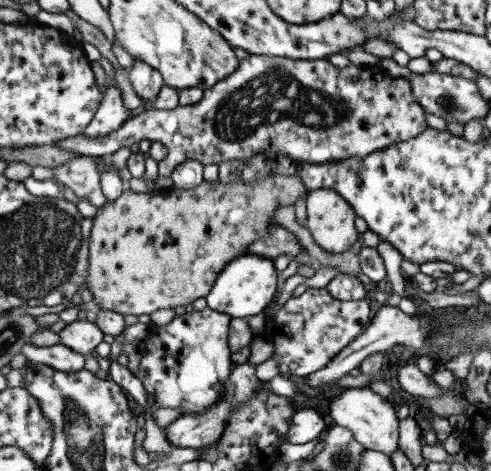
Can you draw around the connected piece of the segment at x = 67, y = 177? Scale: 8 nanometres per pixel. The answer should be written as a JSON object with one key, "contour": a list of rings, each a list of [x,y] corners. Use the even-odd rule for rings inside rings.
{"contour":[[[92,156],[75,157],[65,165],[54,169],[47,167],[34,167],[31,176],[37,181],[60,181],[70,187],[81,200],[87,199],[97,208],[101,207],[107,199],[103,195],[100,184],[100,173],[97,169],[97,159]]]}

